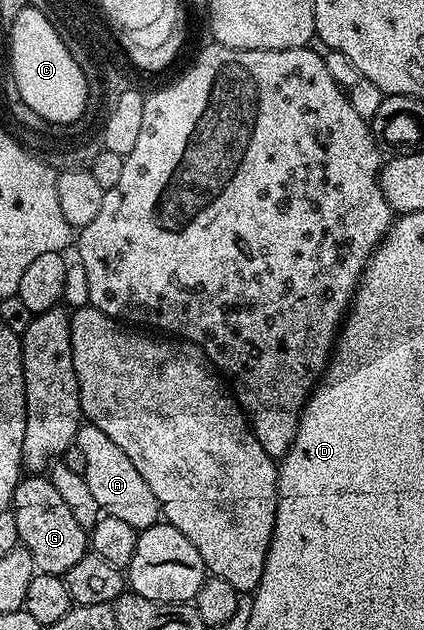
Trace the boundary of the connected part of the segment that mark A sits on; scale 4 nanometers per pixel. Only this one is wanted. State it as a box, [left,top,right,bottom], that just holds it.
[74,422,160,530]

